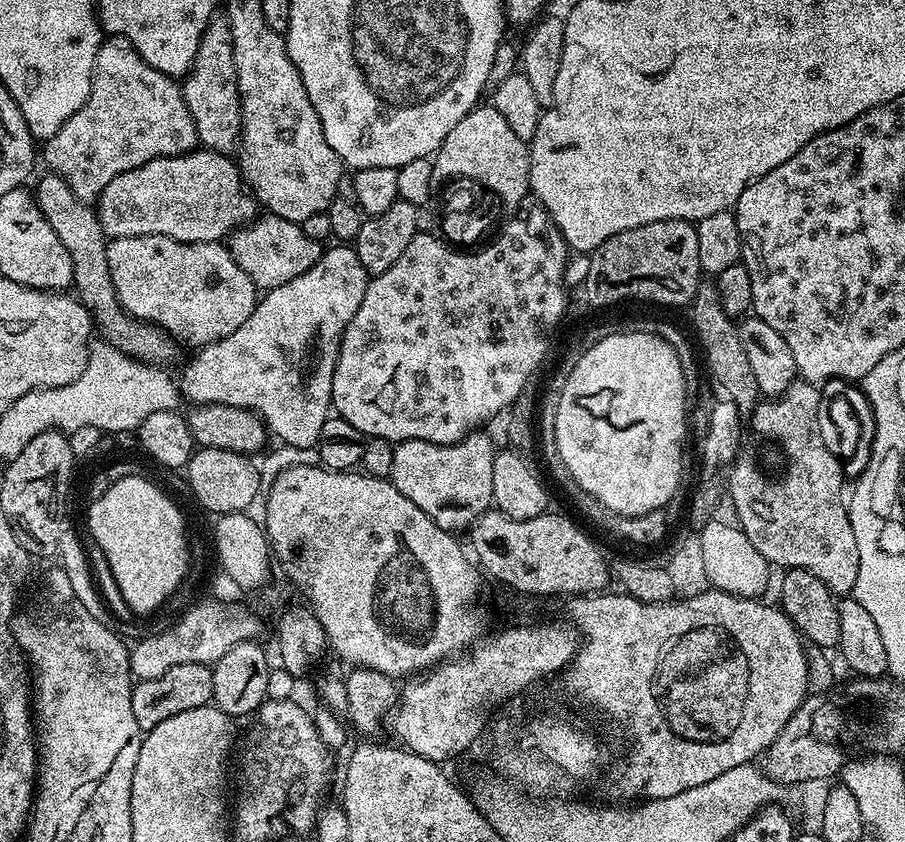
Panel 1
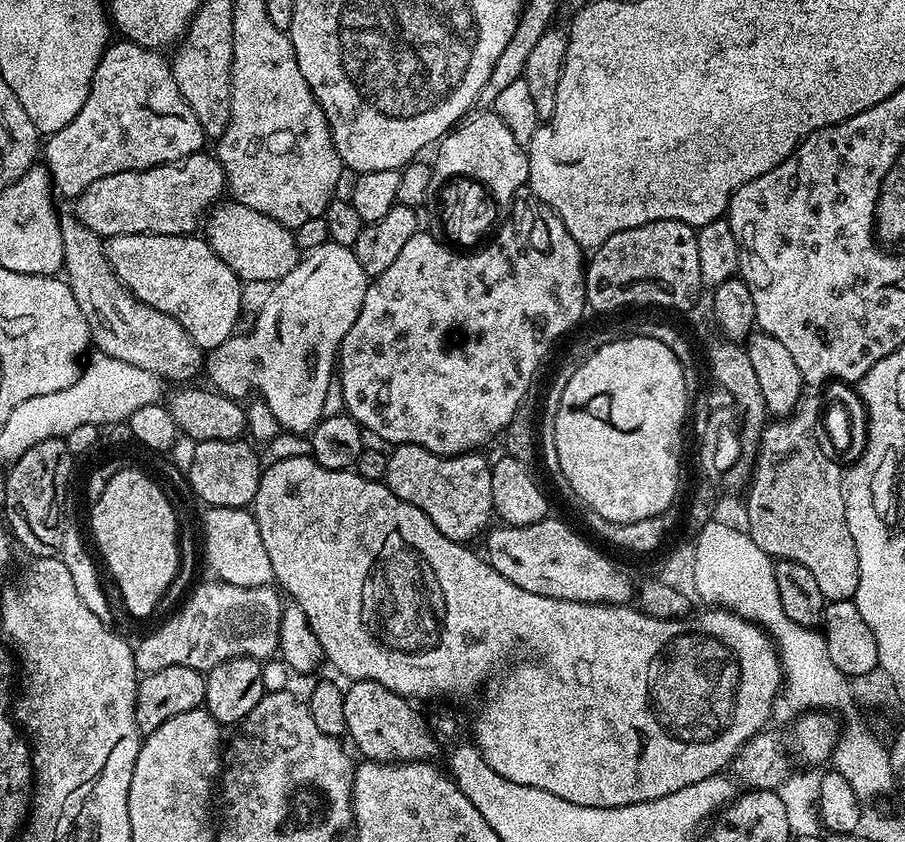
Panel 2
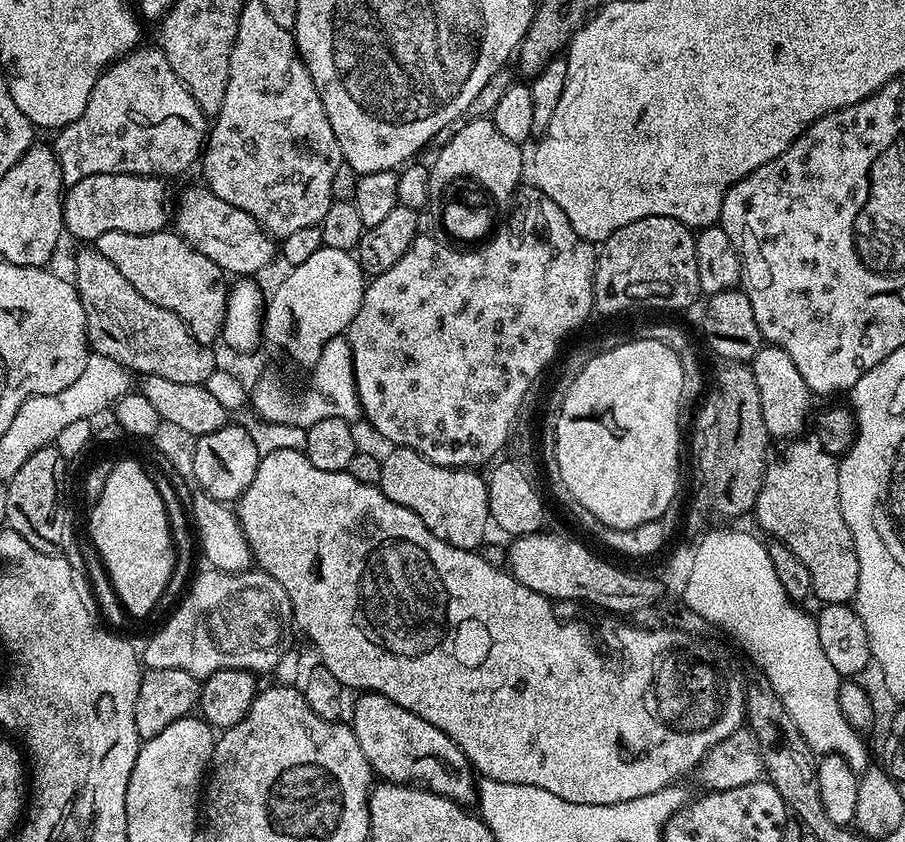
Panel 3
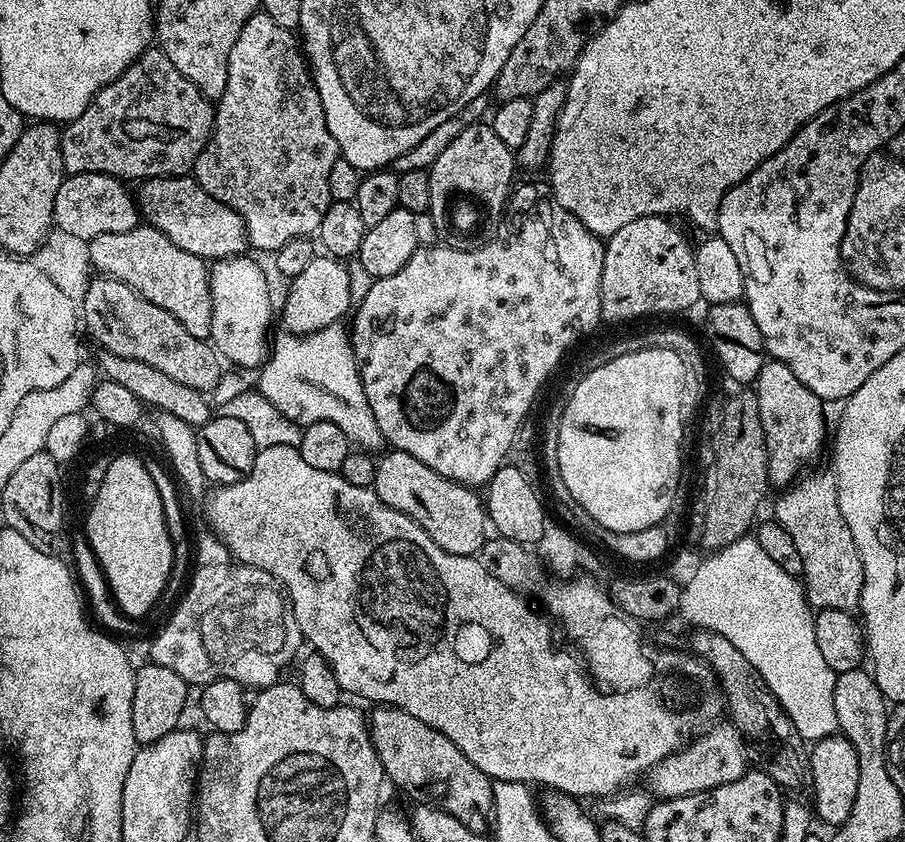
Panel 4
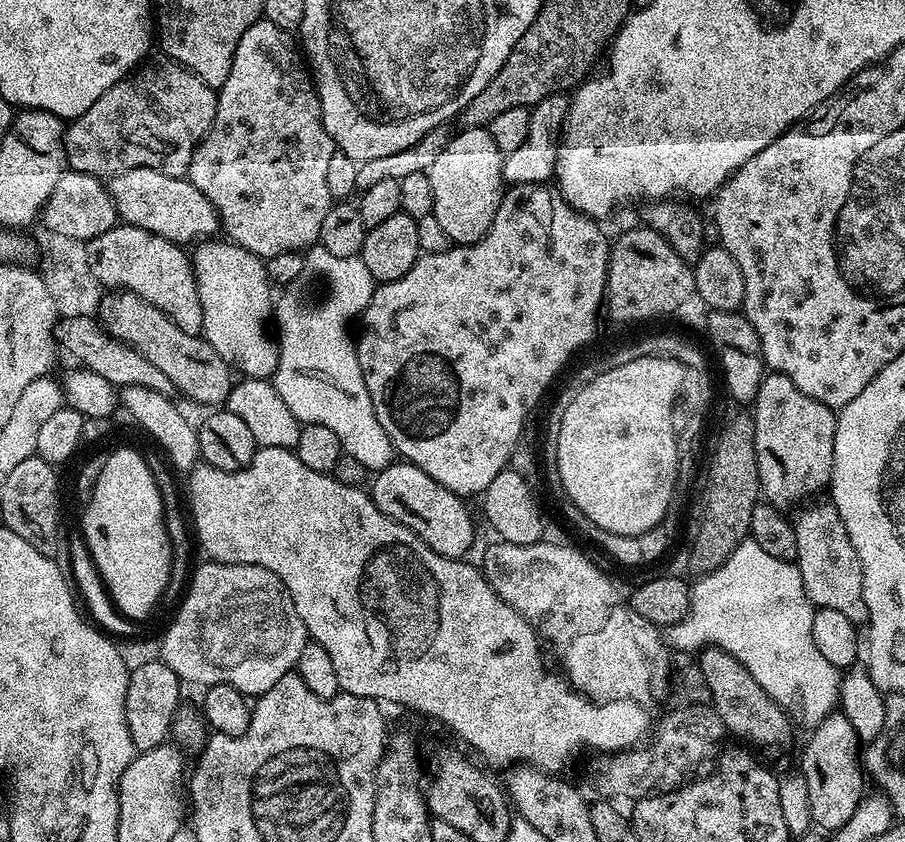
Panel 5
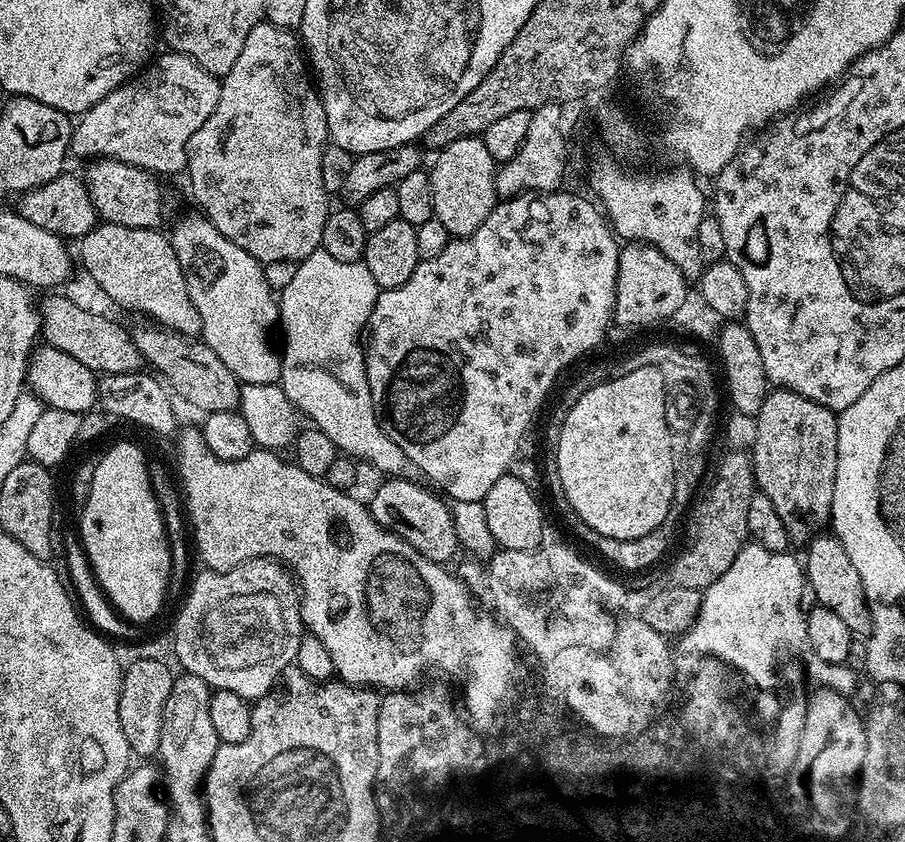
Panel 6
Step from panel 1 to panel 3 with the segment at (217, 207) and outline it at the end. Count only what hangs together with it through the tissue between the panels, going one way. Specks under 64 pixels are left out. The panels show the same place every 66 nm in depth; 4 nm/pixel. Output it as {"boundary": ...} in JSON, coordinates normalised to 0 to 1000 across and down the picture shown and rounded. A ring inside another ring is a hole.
{"boundary":[[[104,207],[93,209],[91,216],[78,220],[70,229],[71,276],[80,279],[84,287],[104,287],[113,278],[122,278],[122,273],[130,273],[135,278],[166,278],[179,276],[188,266],[188,238],[186,242],[186,223],[176,209],[149,209],[148,207]]]}

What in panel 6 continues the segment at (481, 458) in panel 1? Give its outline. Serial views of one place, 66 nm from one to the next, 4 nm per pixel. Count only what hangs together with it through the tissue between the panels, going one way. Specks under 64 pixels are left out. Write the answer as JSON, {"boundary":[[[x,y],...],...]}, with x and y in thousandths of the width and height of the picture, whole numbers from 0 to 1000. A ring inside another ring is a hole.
{"boundary":[[[424,568],[409,593],[409,607],[422,626],[440,634],[471,663],[495,667],[506,656],[504,618],[496,595],[467,574],[445,568]],[[473,578],[473,580],[467,580]],[[477,584],[478,586],[477,586]],[[482,588],[482,589],[481,589]]]}

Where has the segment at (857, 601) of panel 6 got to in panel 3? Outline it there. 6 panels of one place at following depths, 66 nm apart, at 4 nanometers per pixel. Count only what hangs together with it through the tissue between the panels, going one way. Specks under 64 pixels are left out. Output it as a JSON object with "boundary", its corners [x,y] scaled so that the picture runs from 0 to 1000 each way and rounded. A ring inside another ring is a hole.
{"boundary":[[[888,521],[874,524],[867,531],[871,533],[850,550],[833,614],[840,621],[841,633],[850,632],[850,638],[865,645],[886,665],[895,679],[896,707],[906,711],[907,719],[936,717],[945,714],[948,701],[948,658],[928,605],[928,553],[925,543],[915,538],[905,521]]]}

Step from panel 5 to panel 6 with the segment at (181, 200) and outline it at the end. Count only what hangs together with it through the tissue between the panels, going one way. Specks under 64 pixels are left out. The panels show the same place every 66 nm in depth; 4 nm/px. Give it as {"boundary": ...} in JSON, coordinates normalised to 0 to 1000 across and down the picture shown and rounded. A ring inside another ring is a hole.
{"boundary":[[[114,188],[103,189],[96,200],[97,205],[92,205],[91,213],[112,262],[149,271],[178,270],[177,265],[181,261],[181,228],[169,205],[160,200],[149,200],[147,195]]]}

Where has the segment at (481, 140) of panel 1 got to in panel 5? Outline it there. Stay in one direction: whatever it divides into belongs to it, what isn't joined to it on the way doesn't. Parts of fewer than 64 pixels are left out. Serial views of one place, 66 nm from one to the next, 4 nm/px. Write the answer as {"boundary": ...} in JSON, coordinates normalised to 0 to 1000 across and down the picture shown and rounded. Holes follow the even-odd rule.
{"boundary":[[[538,151],[513,152],[496,165],[493,178],[484,183],[480,197],[473,200],[475,221],[480,226],[476,260],[496,280],[501,291],[527,290],[541,273],[546,254],[559,232],[557,211],[558,182],[546,173]]]}

